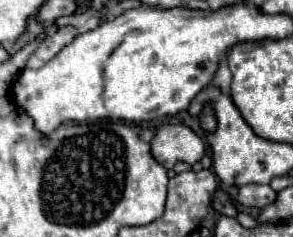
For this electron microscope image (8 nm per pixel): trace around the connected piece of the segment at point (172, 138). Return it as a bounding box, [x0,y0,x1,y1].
[150,124,204,168]

